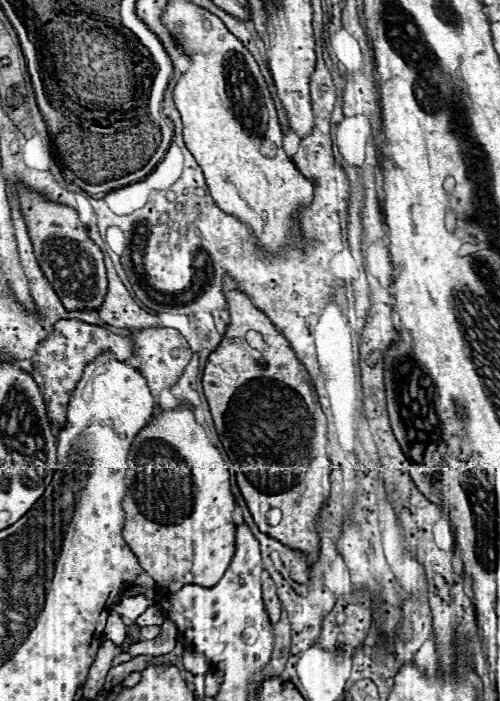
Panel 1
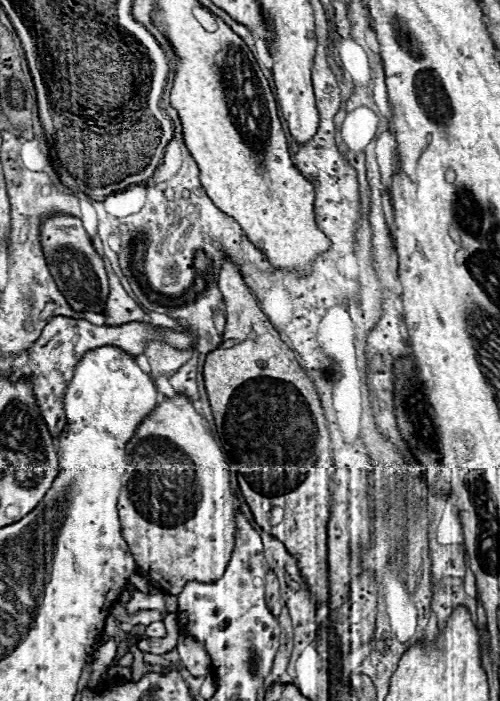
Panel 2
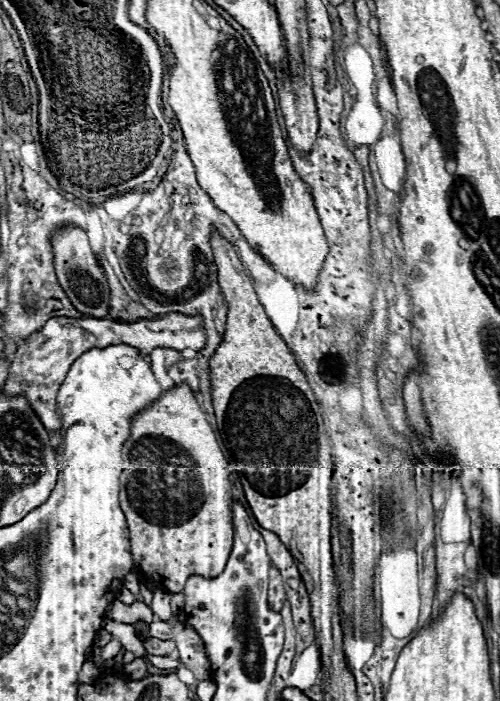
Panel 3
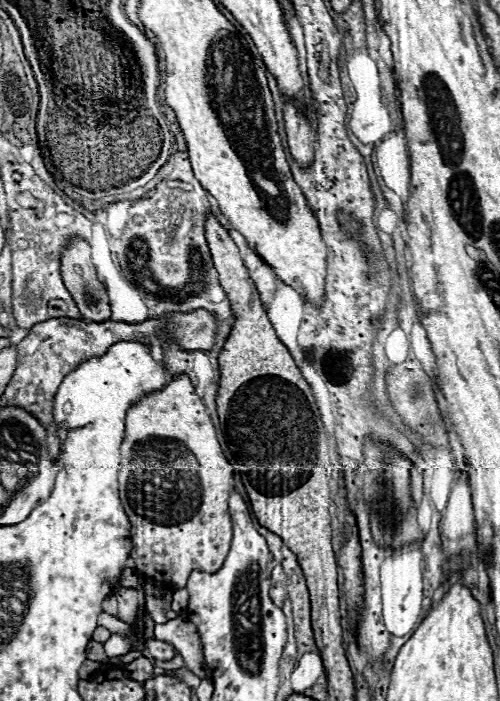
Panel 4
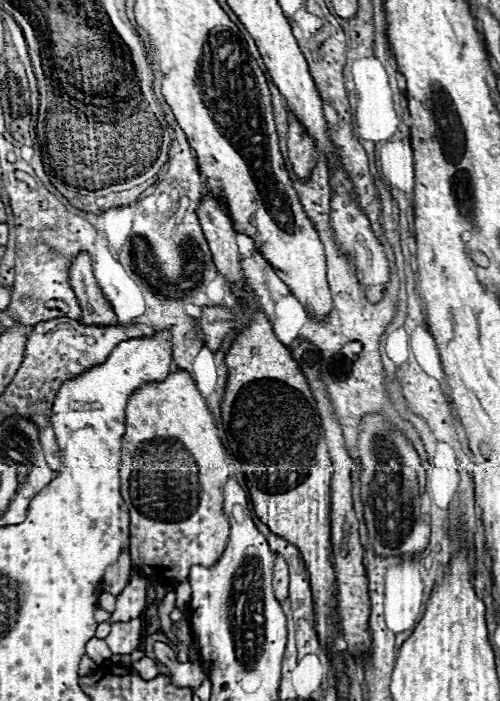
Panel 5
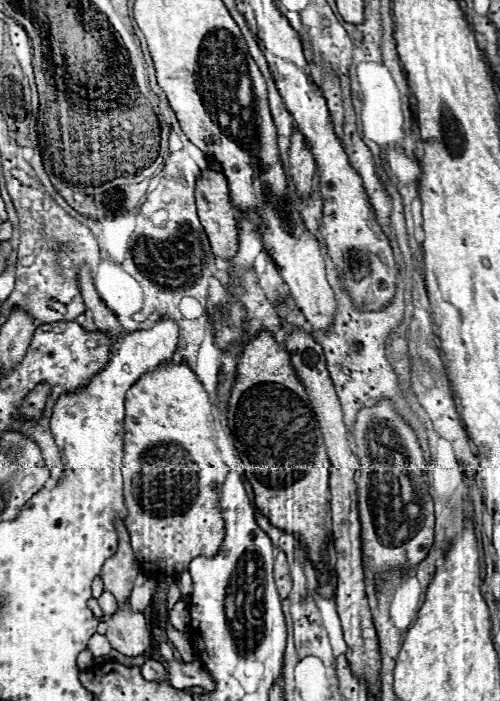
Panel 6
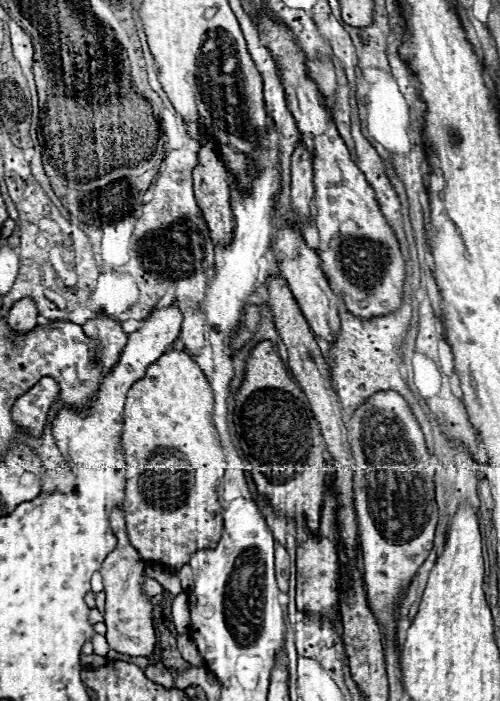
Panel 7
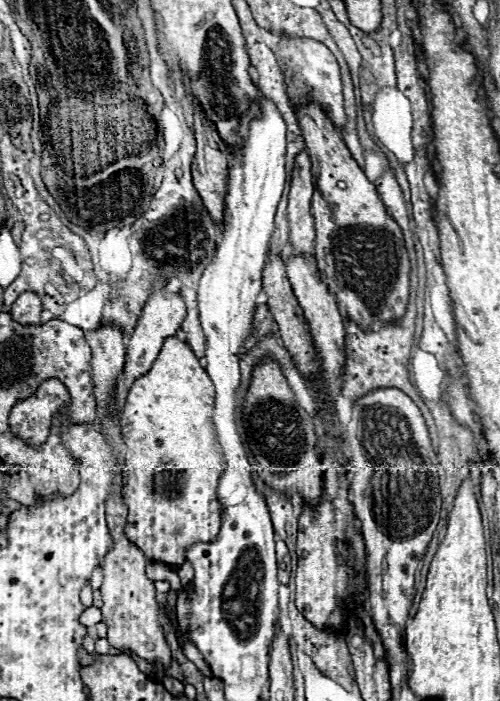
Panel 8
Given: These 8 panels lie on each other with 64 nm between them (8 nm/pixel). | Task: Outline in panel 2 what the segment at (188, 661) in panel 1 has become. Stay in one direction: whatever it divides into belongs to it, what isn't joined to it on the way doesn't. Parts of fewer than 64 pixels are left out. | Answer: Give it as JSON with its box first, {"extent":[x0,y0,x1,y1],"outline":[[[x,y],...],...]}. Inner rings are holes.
{"extent":[177,633,212,676],"outline":[[[180,633],[177,651],[184,668],[186,668],[192,676],[208,676],[208,674],[212,672],[210,656],[204,652],[204,648],[202,648],[196,640],[190,638],[188,634]]]}

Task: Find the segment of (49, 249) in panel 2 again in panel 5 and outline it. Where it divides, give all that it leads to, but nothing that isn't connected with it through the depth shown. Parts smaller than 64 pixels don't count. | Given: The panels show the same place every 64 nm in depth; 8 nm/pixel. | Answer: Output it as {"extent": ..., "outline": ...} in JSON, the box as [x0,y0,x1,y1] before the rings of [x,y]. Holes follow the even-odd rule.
{"extent":[68,252,118,326],"outline":[[[80,252],[68,268],[68,280],[72,290],[76,292],[76,298],[82,308],[82,322],[88,326],[110,326],[118,324],[118,318],[114,316],[108,300],[104,298],[100,286],[96,284],[94,272],[92,272],[92,260],[88,252]]]}

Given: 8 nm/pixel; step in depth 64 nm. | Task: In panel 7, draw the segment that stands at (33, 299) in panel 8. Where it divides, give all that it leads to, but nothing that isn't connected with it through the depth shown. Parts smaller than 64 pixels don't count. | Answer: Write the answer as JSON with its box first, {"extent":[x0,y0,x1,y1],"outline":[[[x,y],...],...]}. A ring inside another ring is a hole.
{"extent":[6,298,38,336],"outline":[[[22,298],[12,306],[6,322],[8,322],[8,328],[12,334],[24,336],[24,334],[32,332],[32,328],[36,328],[36,316],[38,316],[38,312],[36,312],[34,300]]]}

